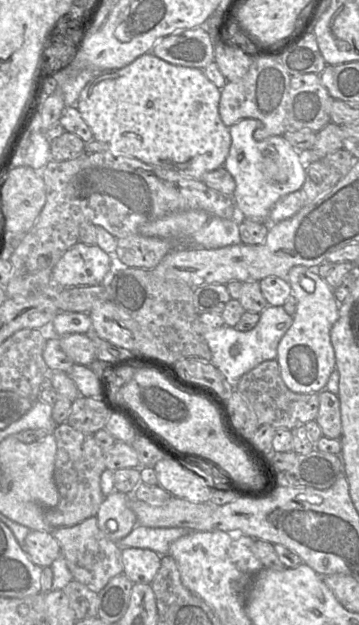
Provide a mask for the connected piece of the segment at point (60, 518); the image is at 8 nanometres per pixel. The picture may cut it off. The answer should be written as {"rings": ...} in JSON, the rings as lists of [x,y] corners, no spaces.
{"rings":[[[67,422],[58,425],[53,435],[57,443],[54,481],[59,502],[55,507],[45,510],[44,518],[51,528],[69,527],[96,516],[105,498],[100,486],[101,474],[106,469],[104,451],[93,434],[78,431]]]}

